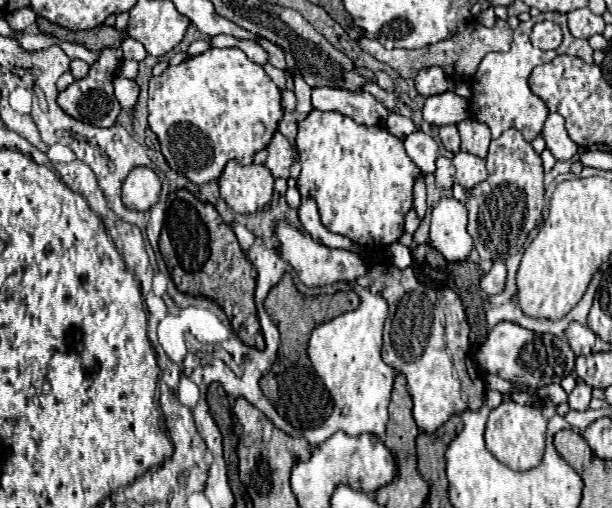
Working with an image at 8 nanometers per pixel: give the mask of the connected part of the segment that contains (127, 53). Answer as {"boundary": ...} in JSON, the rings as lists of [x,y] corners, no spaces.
{"boundary":[[[126,37],[122,43],[122,51],[124,51],[124,59],[134,59],[134,61],[142,61],[148,53],[144,49],[144,45],[132,37]]]}

